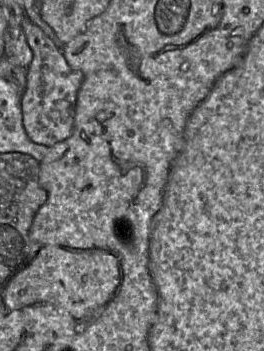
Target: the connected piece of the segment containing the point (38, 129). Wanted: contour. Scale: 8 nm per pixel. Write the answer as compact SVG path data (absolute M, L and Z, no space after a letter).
M24 17L21 27L33 53L32 62L27 68L27 83L21 100L23 126L34 143L49 148L67 139L73 131L82 74L67 63L62 50L28 17Z

